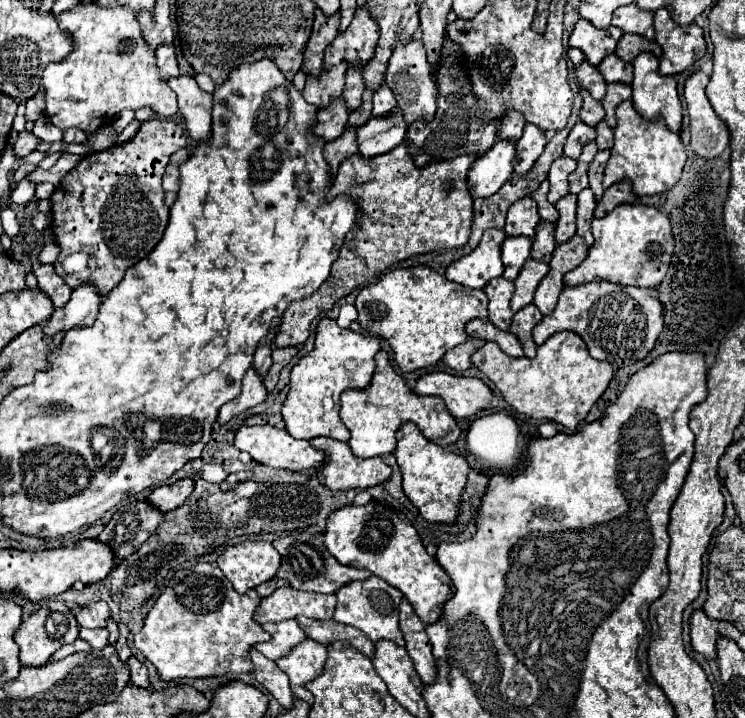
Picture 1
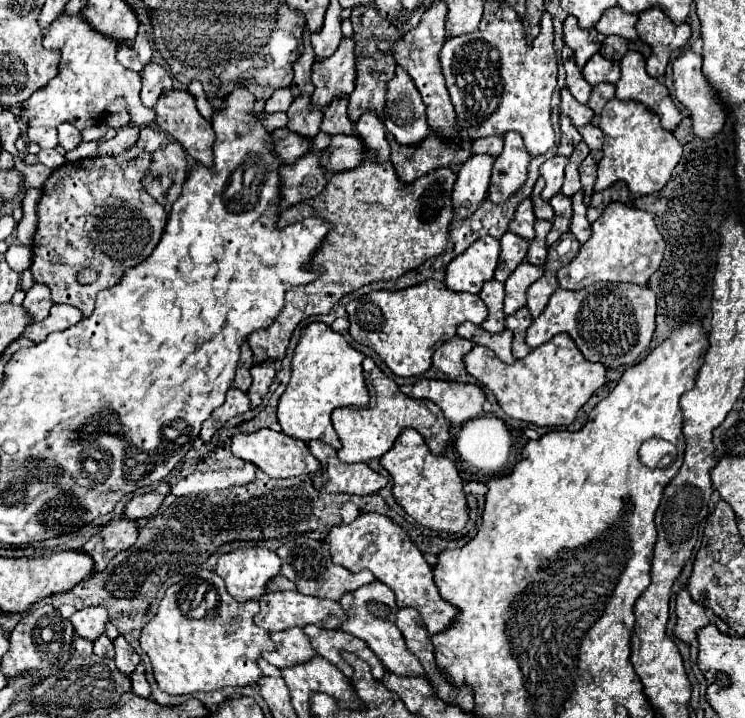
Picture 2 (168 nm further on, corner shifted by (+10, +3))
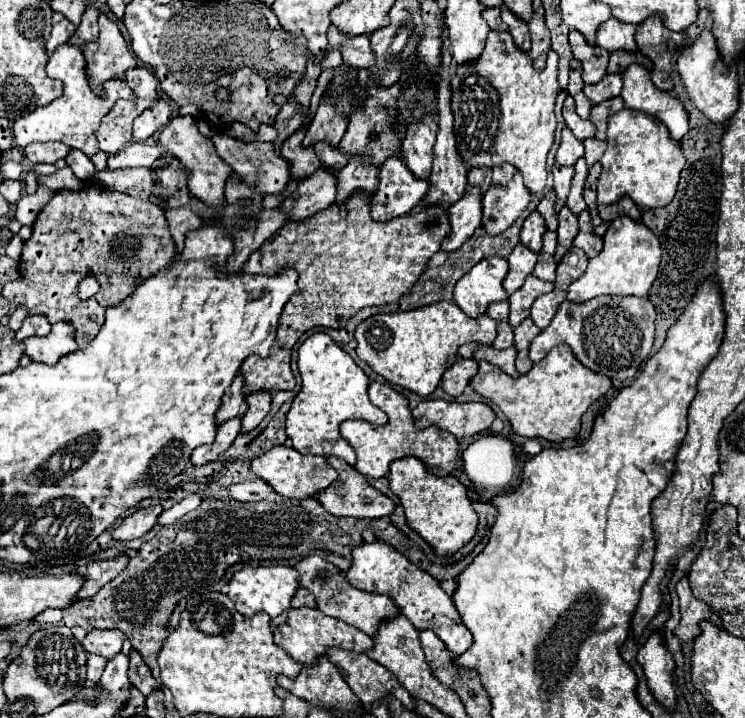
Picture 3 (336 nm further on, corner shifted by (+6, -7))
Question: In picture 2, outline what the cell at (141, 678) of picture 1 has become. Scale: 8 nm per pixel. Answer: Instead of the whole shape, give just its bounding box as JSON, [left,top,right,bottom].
[130,663,152,699]

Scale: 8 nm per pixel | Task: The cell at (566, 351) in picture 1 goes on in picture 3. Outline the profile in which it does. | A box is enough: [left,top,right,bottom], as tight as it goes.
[470,345,612,441]

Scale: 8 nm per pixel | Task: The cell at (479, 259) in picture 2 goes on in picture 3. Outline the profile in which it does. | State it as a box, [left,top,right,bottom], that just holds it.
[454,255,508,317]

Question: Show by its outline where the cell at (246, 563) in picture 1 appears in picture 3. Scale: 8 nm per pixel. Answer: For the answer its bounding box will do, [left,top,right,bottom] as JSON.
[228,565,298,617]

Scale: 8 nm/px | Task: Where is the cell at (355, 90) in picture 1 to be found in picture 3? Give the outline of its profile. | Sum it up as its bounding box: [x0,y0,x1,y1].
[314,143,348,171]

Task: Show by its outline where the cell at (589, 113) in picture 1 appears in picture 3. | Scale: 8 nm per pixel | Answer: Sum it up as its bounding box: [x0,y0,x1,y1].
[562,95,594,139]

